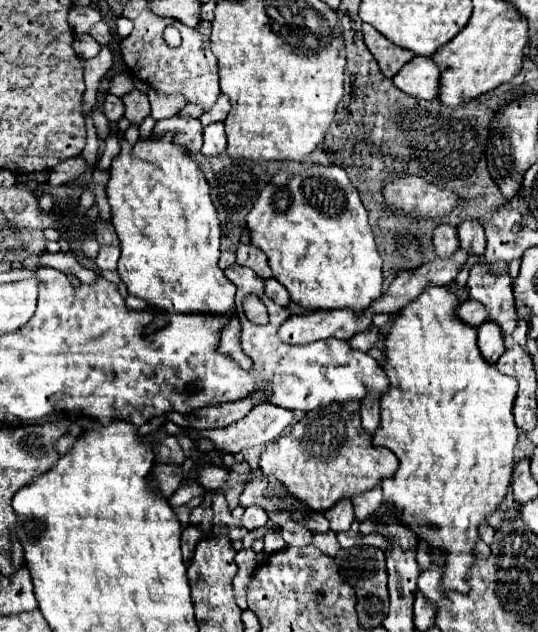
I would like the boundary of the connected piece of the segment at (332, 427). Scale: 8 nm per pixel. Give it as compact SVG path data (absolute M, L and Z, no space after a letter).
M331 403L323 409L309 411L301 421L293 425L293 429L287 435L281 435L273 443L265 447L261 453L259 469L263 477L275 477L281 481L281 485L305 507L313 511L327 511L341 499L357 497L381 483L383 477L393 477L397 471L397 457L389 449L379 449L371 445L371 437L363 431L359 413L347 413L339 403Z

